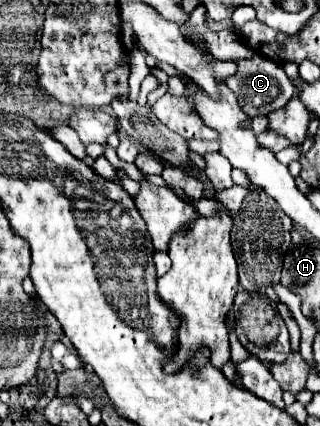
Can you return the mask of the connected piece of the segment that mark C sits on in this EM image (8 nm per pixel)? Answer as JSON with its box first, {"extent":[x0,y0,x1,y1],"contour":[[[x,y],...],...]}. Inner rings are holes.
{"extent":[226,55,294,117],"contour":[[[254,55],[252,59],[236,61],[236,65],[238,65],[236,73],[230,75],[226,83],[232,89],[232,93],[236,93],[236,99],[240,101],[240,109],[244,109],[250,117],[268,115],[272,109],[284,107],[290,101],[290,97],[294,95],[294,87],[290,83],[290,79],[286,77],[284,69],[276,61],[272,61],[264,55]]]}

